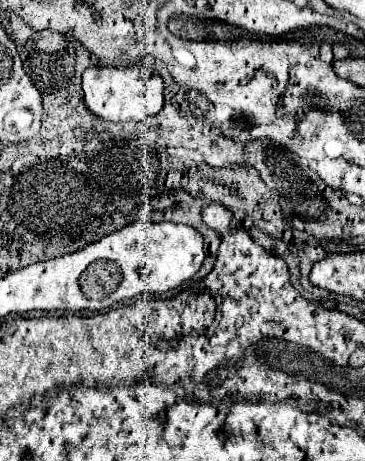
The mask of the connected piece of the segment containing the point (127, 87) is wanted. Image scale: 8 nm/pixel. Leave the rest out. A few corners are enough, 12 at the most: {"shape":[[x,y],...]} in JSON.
{"shape":[[139,68],[83,72],[87,110],[139,122],[163,108],[163,80]]}

